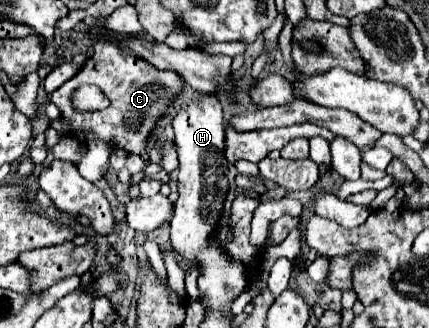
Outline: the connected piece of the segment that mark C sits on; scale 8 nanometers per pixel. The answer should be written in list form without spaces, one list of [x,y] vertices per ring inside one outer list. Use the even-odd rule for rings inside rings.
[[[103,40],[95,44],[95,54],[85,62],[81,72],[67,80],[63,86],[59,86],[49,100],[63,110],[63,118],[71,122],[71,126],[77,130],[77,138],[83,140],[85,130],[93,130],[97,138],[103,138],[111,142],[117,148],[127,150],[129,154],[139,154],[145,150],[147,136],[151,134],[157,118],[163,116],[167,110],[167,104],[175,94],[181,90],[181,80],[175,76],[175,72],[159,72],[155,66],[145,62],[139,56],[133,56],[131,52]],[[81,84],[95,84],[101,88],[101,92],[111,100],[111,106],[107,110],[93,110],[93,112],[79,112],[73,108],[73,92]]]

